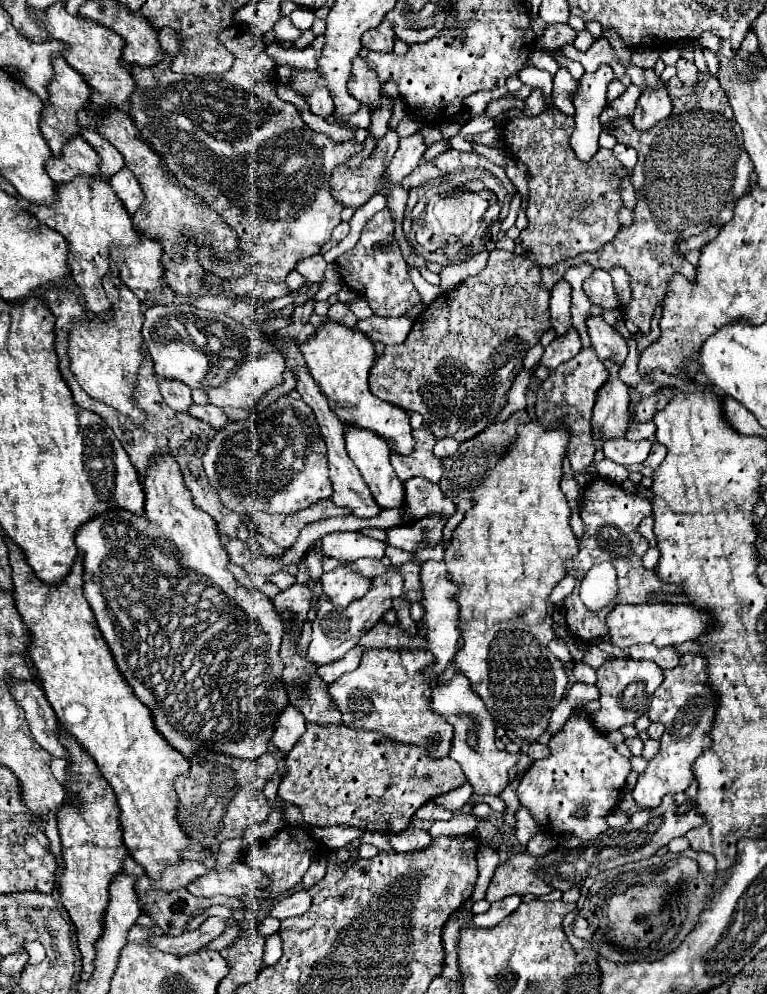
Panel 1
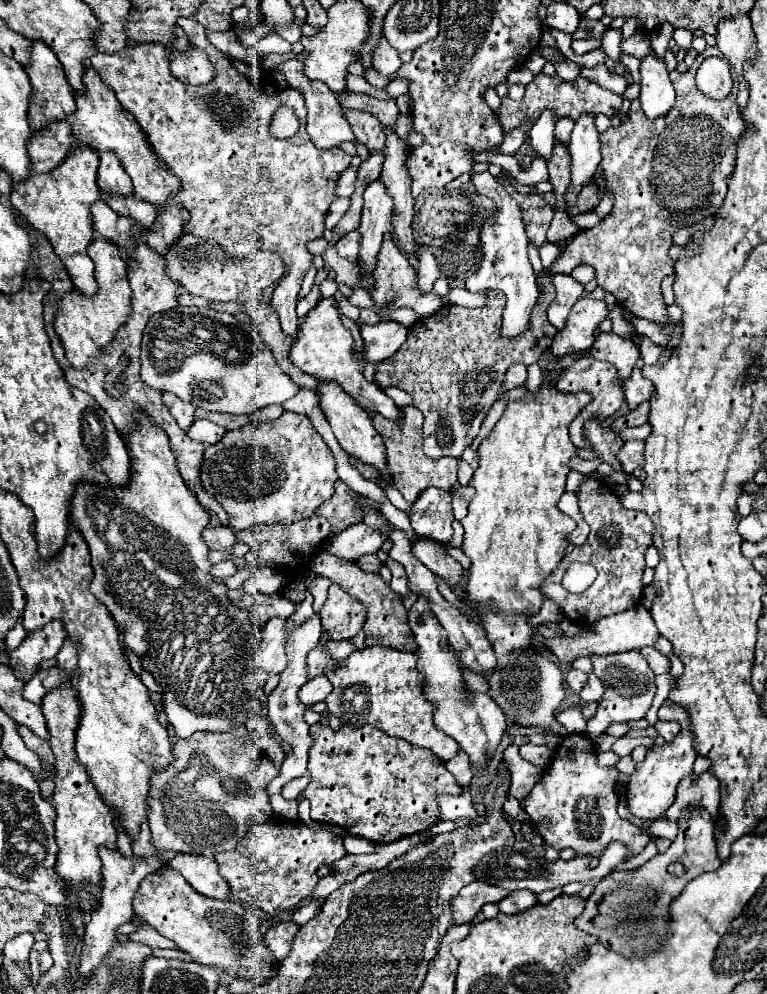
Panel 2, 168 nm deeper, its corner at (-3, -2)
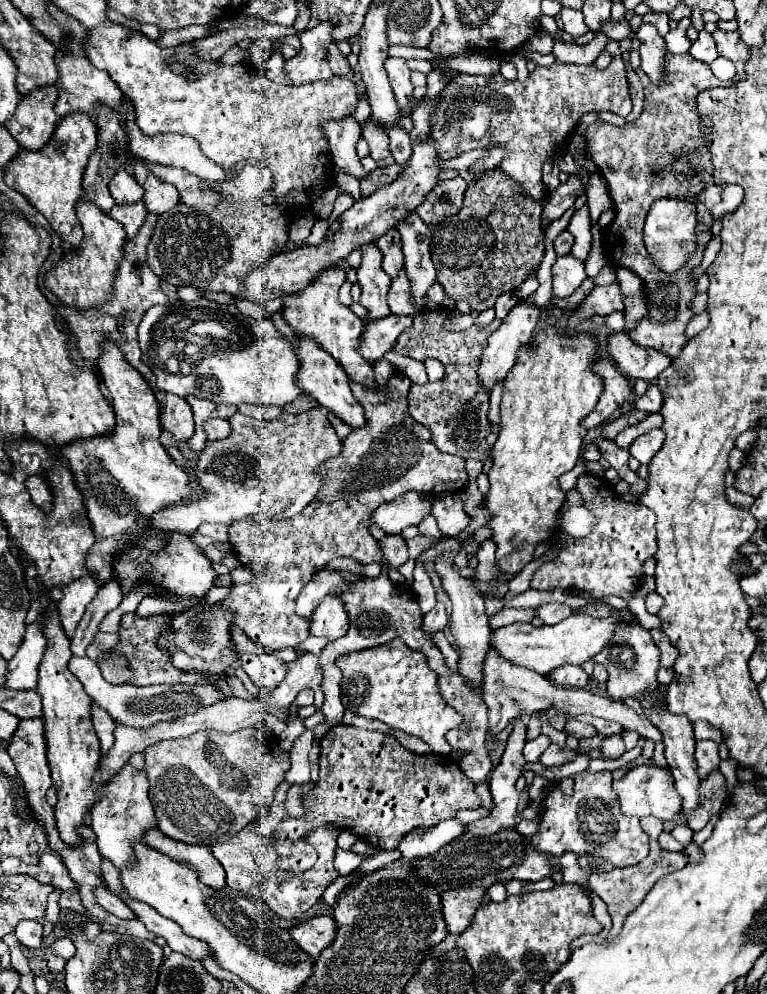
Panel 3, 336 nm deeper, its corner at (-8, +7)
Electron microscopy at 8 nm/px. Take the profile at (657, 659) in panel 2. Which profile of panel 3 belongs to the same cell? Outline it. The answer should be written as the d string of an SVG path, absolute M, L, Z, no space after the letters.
M654 628L654 630L650 630L650 634L652 634L654 644L656 644L658 650L660 650L660 666L662 666L662 668L672 668L674 662L676 662L676 658L678 658L678 648L670 642L670 638L664 636L662 630Z

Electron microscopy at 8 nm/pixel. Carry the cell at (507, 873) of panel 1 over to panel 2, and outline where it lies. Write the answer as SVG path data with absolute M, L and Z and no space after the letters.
M473 881L465 885L457 897L453 897L451 907L453 907L453 923L463 925L463 923L473 923L477 913L485 903L499 903L503 897L507 897L509 891L501 887L493 887L483 881Z

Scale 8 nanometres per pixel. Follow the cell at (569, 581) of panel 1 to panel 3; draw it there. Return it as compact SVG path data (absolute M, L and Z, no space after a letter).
M548 602L548 604L542 604L536 608L536 618L542 620L544 624L556 624L556 622L568 618L570 614L572 614L572 610L562 602Z

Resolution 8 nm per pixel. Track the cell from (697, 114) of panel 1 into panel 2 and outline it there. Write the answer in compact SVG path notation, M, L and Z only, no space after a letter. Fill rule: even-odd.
M707 45L705 51L697 55L695 63L685 73L671 71L671 83L675 87L677 99L675 99L673 109L669 109L669 113L665 117L657 117L657 121L649 121L645 117L645 113L641 113L639 99L633 99L631 109L629 109L629 121L619 125L619 127L611 127L599 135L601 155L603 155L601 169L603 169L603 175L607 181L605 187L615 197L611 215L605 221L601 221L597 227L579 231L577 237L571 239L571 243L567 245L563 255L551 267L551 273L569 275L577 267L577 263L591 265L597 273L599 287L613 293L617 297L617 303L625 311L633 313L639 319L649 319L649 321L655 321L660 325L669 322L667 307L663 302L661 293L661 281L663 281L663 277L673 273L673 265L675 265L675 261L669 257L669 247L673 245L671 237L675 233L675 221L673 221L673 213L669 213L669 209L665 209L667 197L671 203L671 195L667 195L667 191L669 191L669 187L711 187L709 185L711 183L709 171L727 171L727 175L729 175L733 171L733 165L735 165L737 151L735 141L745 130L745 123L736 101L737 83L734 83L729 97L723 101L707 99L705 95L701 95L697 91L695 73L697 73L699 65L705 61L705 57L711 57L711 55L719 55L715 45L713 47ZM721 128L724 135L721 135ZM653 187L667 187L667 189L661 189L663 193L657 193ZM645 235L647 235L647 239L645 239ZM651 249L653 249L653 253L651 253ZM651 255L653 255L653 271L655 271L653 277L659 275L659 281L651 281ZM657 267L659 267L659 271L657 271Z

